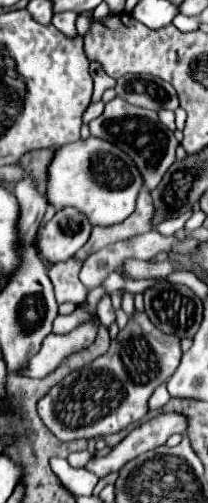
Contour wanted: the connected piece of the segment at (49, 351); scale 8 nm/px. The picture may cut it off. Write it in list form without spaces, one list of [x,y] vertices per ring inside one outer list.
[[[87,322],[79,328],[75,328],[69,334],[49,334],[43,344],[41,350],[29,360],[29,364],[25,368],[21,368],[17,374],[21,376],[31,376],[31,378],[43,378],[49,372],[53,372],[53,368],[57,368],[71,352],[77,352],[85,346],[89,346],[95,340],[97,334],[97,326]]]

